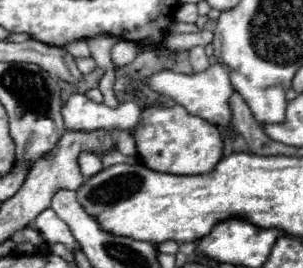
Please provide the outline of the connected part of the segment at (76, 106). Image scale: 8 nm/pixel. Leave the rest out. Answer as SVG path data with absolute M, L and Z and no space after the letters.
M73 94L63 106L63 120L67 130L125 130L133 134L141 124L141 108L135 102L121 102L115 108L91 102L85 94Z

